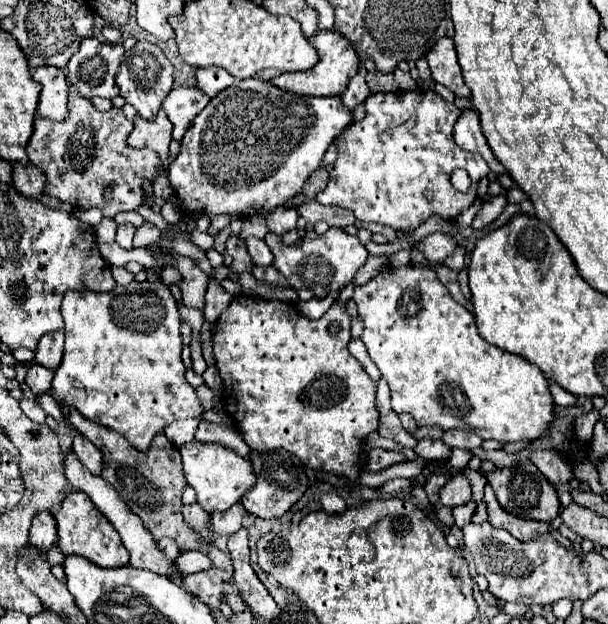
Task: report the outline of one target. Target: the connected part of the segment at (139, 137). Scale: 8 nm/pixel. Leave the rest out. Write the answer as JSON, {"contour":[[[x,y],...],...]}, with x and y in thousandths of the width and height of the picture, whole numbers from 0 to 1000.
{"contour":[[[262,175],[258,188],[252,194],[232,191],[229,184],[219,191],[219,210],[209,220],[209,232],[212,236],[242,236],[252,239],[255,245],[262,245],[262,252],[268,255],[268,269],[273,280],[278,274],[278,229],[281,229],[281,194],[275,191],[271,178]]]}

